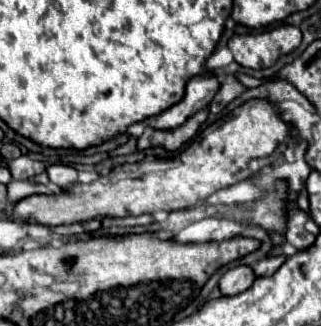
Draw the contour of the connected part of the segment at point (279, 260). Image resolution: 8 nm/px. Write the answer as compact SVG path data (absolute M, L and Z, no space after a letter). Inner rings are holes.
M277 256L277 258L265 258L261 262L257 262L253 266L253 272L257 278L263 278L263 276L271 276L275 274L275 270L285 262L285 256Z

